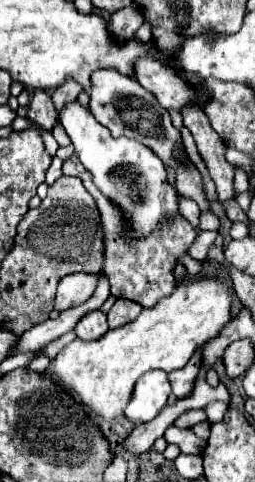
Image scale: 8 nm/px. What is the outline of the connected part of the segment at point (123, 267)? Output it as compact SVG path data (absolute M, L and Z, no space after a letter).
M73 153L65 163L63 163L63 175L75 175L83 181L85 189L93 195L97 209L101 213L101 225L103 225L103 233L105 233L105 251L103 251L103 273L109 279L111 285L111 295L117 299L129 299L135 301L143 307L153 307L159 299L167 297L173 293L175 289L175 277L173 277L173 267L177 265L177 255L185 253L189 249L189 245L195 241L197 233L193 229L193 225L183 217L183 215L175 215L175 219L171 215L165 215L159 221L159 227L147 235L147 237L139 237L135 241L129 241L123 237L123 231L127 229L127 217L123 215L121 209L115 207L115 203L111 203L109 197L105 197L95 185L93 185L93 177L91 173L81 165L79 155Z

